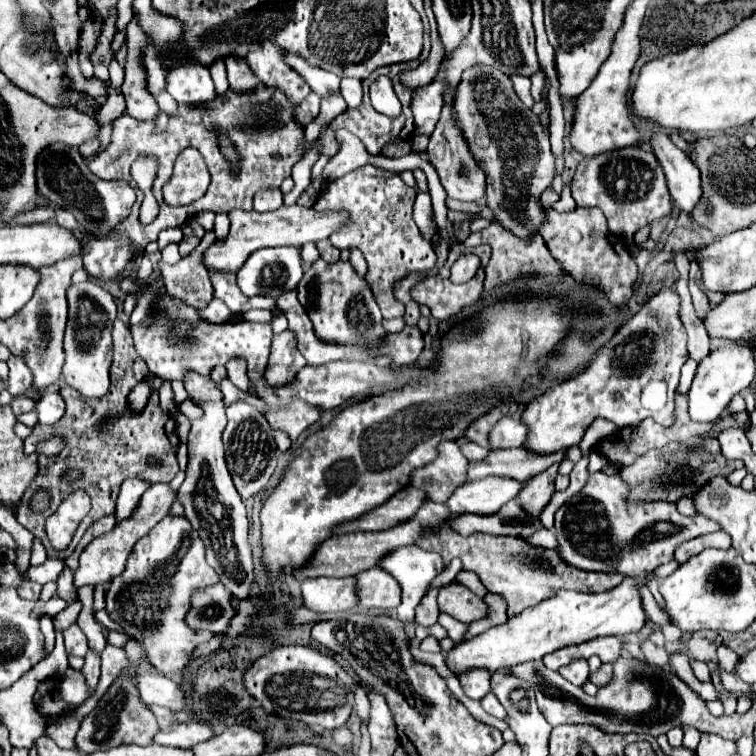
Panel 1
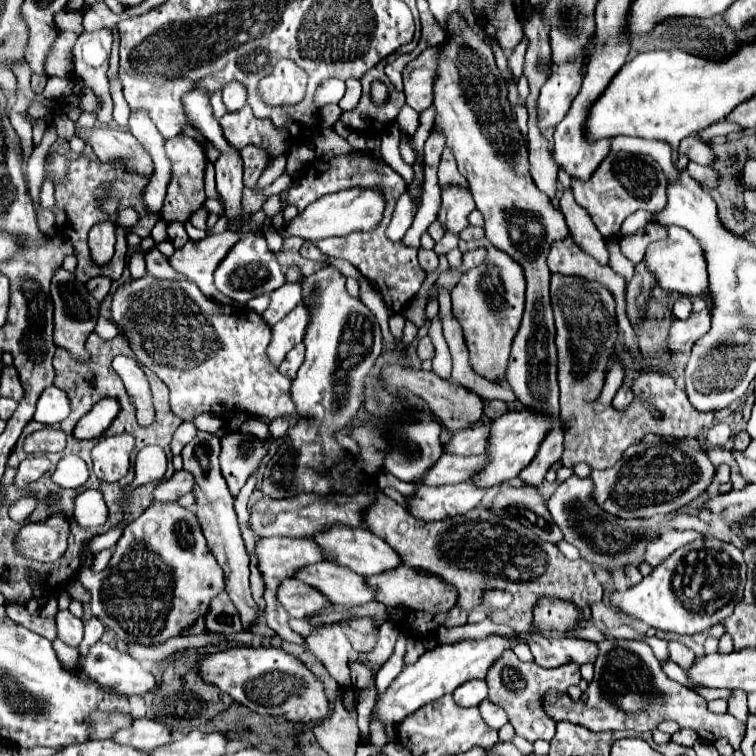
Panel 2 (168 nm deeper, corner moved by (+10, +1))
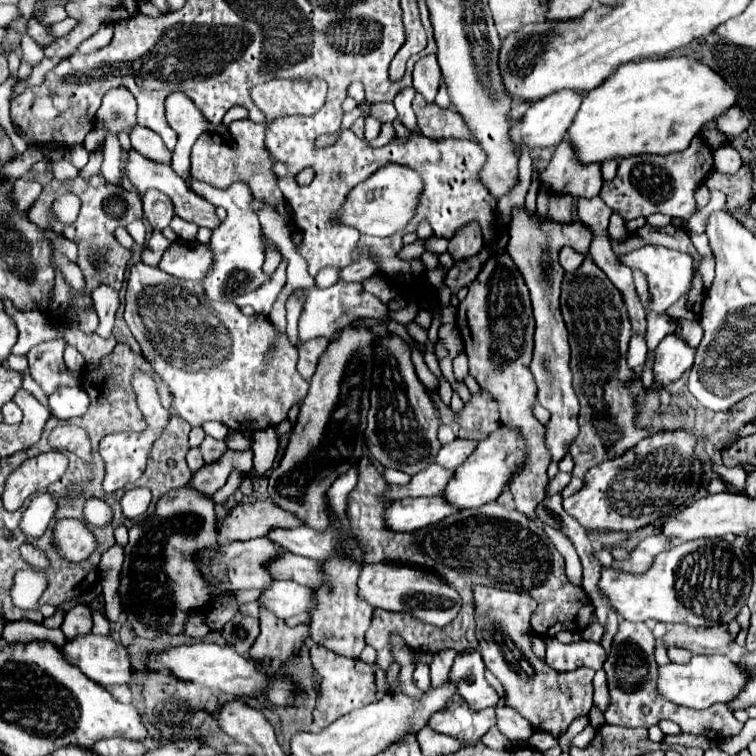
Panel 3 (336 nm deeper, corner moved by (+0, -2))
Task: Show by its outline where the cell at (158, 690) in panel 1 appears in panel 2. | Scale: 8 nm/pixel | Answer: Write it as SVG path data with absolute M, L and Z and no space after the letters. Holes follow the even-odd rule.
M101 640L91 646L85 658L81 658L81 666L91 680L127 696L143 696L157 688L155 676L141 662Z

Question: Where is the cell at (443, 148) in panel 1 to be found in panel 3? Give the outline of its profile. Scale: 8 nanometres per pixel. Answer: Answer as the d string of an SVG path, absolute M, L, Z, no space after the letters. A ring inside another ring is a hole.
M477 223L467 225L467 229L459 231L451 241L449 241L449 255L453 261L463 261L473 255L477 255L483 249L483 235Z

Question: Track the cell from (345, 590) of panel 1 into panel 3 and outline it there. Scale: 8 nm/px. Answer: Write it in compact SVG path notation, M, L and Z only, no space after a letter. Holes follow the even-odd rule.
M273 581L271 587L263 589L259 603L273 611L277 617L287 619L297 613L305 613L311 609L311 589L295 583L295 581Z

